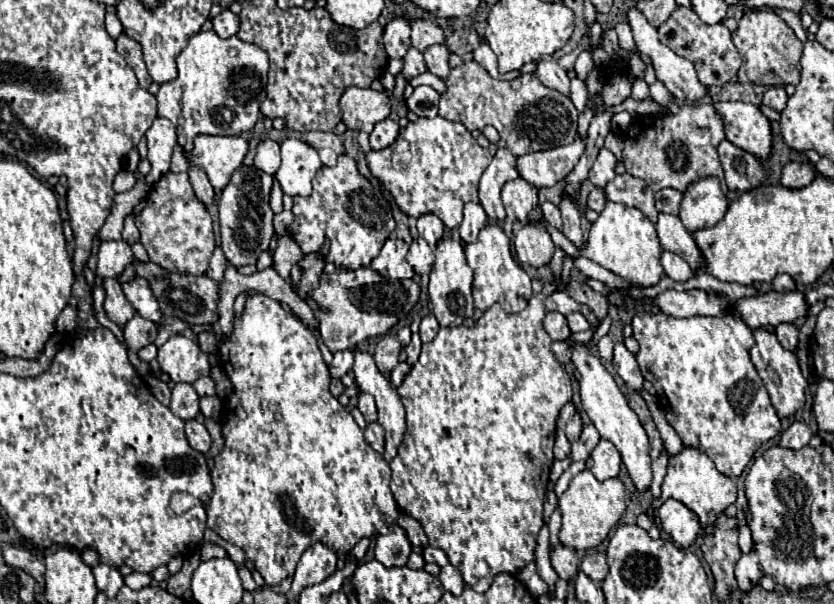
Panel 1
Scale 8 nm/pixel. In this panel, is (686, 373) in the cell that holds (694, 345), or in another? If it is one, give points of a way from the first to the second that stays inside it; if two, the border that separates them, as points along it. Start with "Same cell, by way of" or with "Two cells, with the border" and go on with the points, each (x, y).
Same cell, by way of (691, 360)

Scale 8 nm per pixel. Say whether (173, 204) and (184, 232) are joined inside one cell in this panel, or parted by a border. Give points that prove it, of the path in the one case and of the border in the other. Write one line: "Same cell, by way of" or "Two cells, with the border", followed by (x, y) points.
Same cell, by way of (178, 217)

